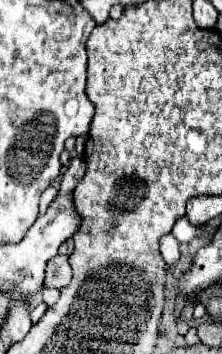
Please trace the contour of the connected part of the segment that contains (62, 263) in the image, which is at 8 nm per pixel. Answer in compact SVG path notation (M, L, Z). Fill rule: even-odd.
M54 256L46 266L46 288L64 288L72 278L68 256Z

